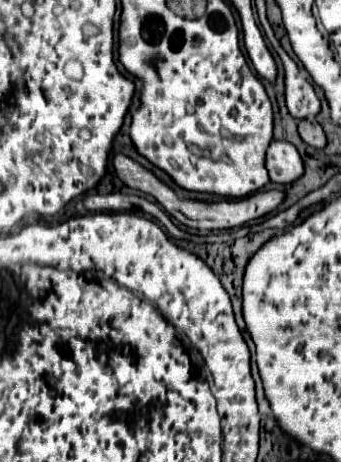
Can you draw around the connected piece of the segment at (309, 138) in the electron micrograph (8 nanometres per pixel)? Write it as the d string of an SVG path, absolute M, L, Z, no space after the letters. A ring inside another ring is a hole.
M307 119L299 121L299 135L307 145L311 145L315 149L325 147L325 133L317 121L307 121Z

